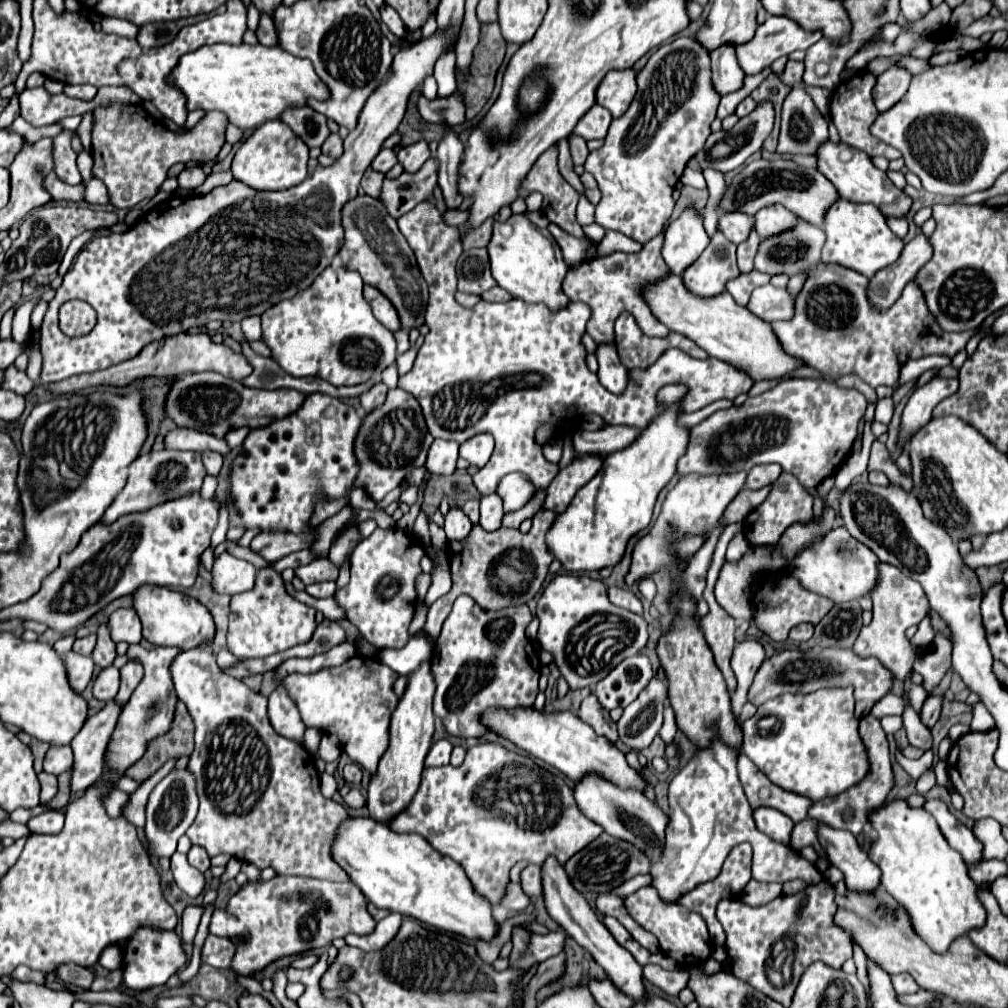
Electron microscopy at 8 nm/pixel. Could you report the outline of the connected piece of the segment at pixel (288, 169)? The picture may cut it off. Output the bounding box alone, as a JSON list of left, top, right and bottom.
[233,119,309,191]

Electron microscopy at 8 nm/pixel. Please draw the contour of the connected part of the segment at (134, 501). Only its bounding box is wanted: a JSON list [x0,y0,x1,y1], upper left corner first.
[103,451,205,523]

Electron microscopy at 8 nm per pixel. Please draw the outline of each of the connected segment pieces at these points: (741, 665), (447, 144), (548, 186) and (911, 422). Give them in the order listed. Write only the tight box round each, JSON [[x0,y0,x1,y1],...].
[[729,639,765,723],[437,129,463,209],[519,147,585,239],[899,377,959,447]]

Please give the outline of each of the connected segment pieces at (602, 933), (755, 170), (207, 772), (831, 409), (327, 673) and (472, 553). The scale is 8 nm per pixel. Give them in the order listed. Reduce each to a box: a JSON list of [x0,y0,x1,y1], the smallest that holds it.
[[543,857,645,1001],[719,159,839,227],[171,641,349,881],[677,375,867,491],[283,657,399,775],[425,511,557,637]]

